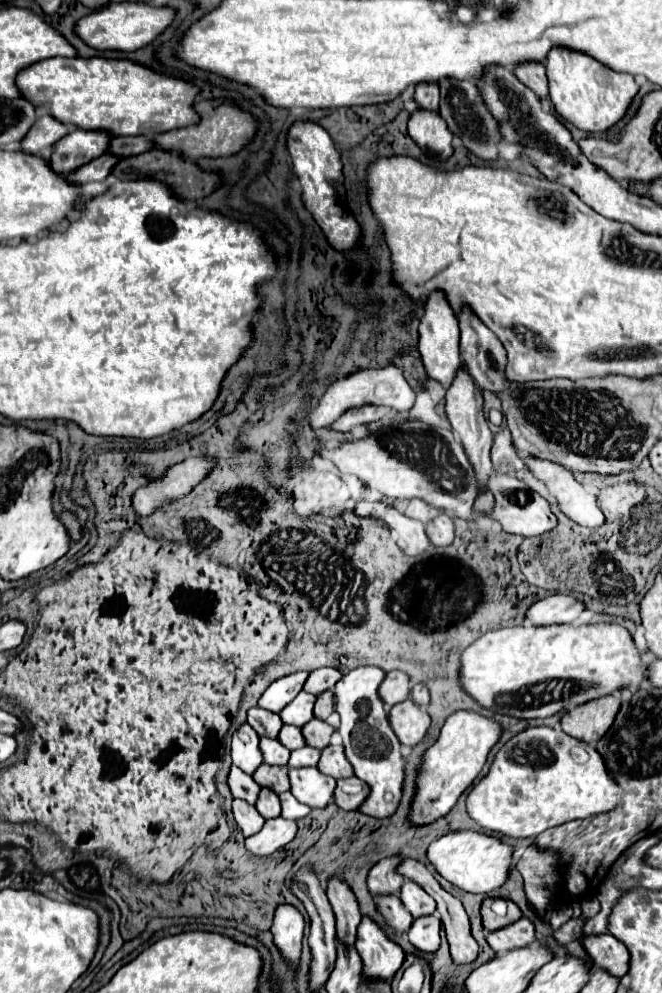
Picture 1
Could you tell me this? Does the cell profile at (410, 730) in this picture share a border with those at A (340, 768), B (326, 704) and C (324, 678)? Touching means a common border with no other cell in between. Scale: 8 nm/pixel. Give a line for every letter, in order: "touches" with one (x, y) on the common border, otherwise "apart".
A: apart
B: apart
C: apart

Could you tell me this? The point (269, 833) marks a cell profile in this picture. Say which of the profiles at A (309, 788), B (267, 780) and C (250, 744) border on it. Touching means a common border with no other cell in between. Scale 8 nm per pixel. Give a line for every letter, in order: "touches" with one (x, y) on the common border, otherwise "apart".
A: apart
B: apart
C: apart

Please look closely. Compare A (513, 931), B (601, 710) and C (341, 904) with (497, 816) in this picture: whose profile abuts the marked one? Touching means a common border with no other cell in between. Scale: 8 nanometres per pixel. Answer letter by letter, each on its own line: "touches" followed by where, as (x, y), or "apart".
A: apart
B: touches (576, 738)
C: apart

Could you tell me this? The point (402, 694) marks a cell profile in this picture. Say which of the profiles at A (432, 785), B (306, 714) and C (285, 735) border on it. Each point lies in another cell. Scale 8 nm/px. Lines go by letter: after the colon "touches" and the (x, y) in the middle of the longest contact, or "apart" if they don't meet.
A: apart
B: apart
C: apart

